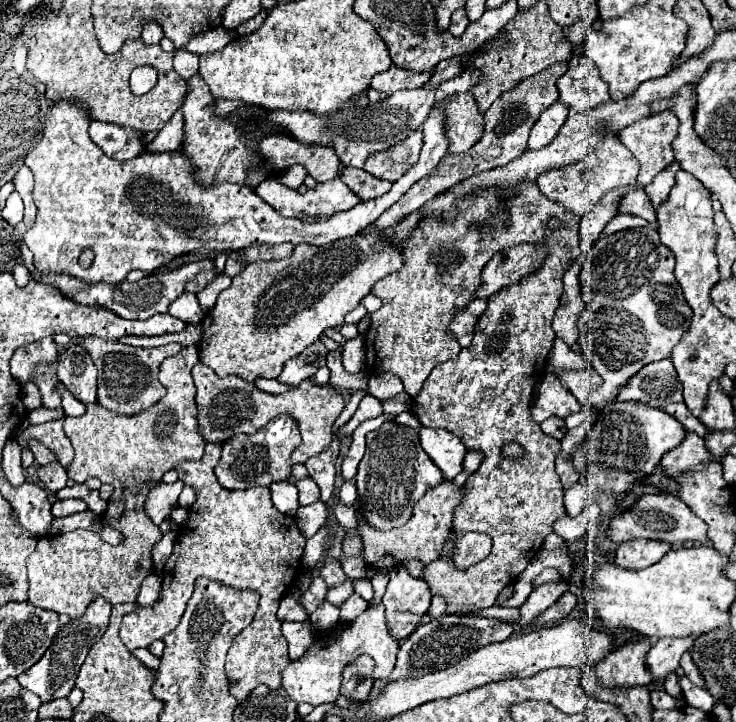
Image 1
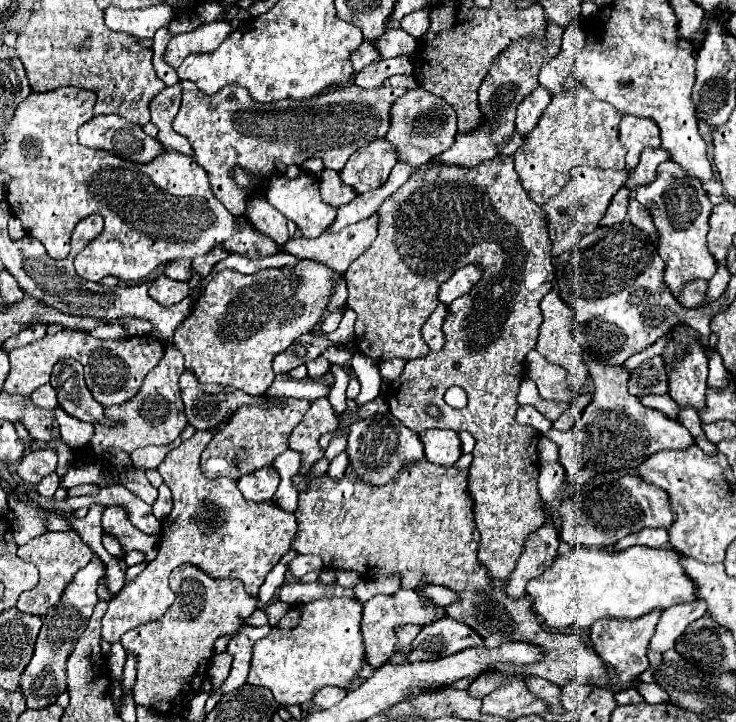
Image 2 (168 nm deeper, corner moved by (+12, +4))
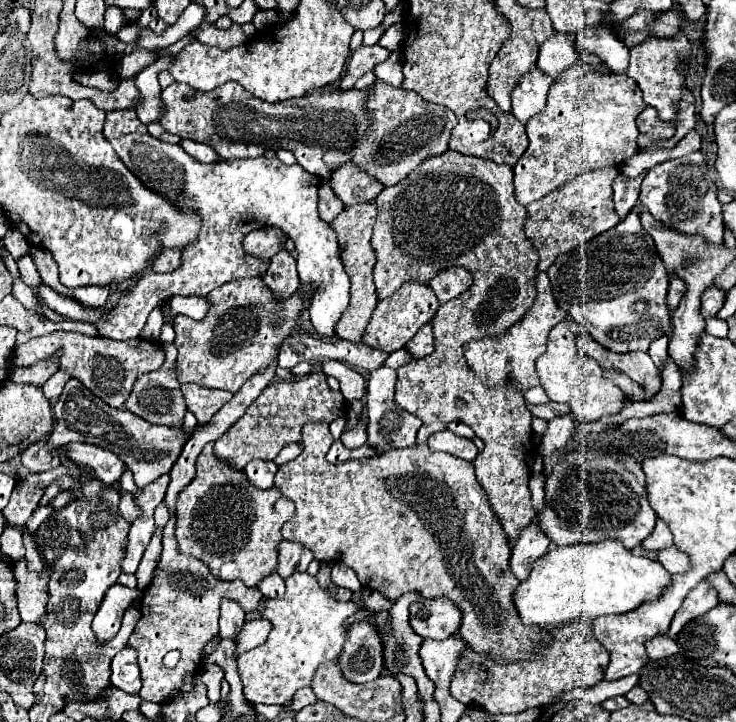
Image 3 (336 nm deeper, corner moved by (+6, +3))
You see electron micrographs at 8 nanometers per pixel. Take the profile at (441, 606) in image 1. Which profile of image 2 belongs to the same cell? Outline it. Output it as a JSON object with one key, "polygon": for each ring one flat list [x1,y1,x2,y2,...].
{"polygon":[[402,626,402,628,398,628,396,630,396,636,398,636,398,648,396,650,400,650,400,652,408,652,410,650,410,644,412,644,412,640,416,638,416,634,420,632,420,628,416,628,416,626]]}

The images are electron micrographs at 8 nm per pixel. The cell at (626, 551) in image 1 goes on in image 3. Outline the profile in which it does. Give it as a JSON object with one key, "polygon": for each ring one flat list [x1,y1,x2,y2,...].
{"polygon":[[658,519,652,535,646,537,646,541,642,541,642,547,648,551,660,551,660,549,666,549,670,545,672,545,672,533,666,527,666,523,662,519]]}

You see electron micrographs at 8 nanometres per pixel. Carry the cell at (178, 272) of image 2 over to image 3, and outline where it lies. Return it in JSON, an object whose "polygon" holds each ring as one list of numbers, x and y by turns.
{"polygon":[[164,249,164,251,156,257,152,269,154,269,156,273,172,273,174,269,178,269,178,267,182,265,180,261,182,261,182,253,180,253,178,249]]}

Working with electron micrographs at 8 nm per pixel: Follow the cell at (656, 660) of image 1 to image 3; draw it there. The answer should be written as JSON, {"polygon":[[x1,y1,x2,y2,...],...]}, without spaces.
{"polygon":[[700,581,676,611,668,629,668,637,676,637,686,623,690,623,694,617,700,617,702,613,708,613,710,609,714,609,714,605,718,605,718,593,714,593,714,589,706,581]]}

